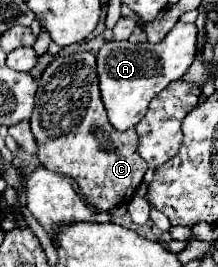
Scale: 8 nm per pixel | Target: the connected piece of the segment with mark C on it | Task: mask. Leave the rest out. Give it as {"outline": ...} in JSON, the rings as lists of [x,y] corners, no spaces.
{"outline":[[[59,52],[55,60],[49,64],[49,68],[43,72],[43,76],[39,78],[39,92],[35,96],[35,112],[31,116],[31,130],[37,142],[39,162],[51,172],[69,174],[93,206],[111,210],[131,200],[131,196],[135,194],[149,166],[137,152],[139,148],[137,132],[133,128],[119,132],[109,124],[105,106],[101,102],[99,78],[95,68],[97,64],[91,52],[73,52],[73,54]]]}

